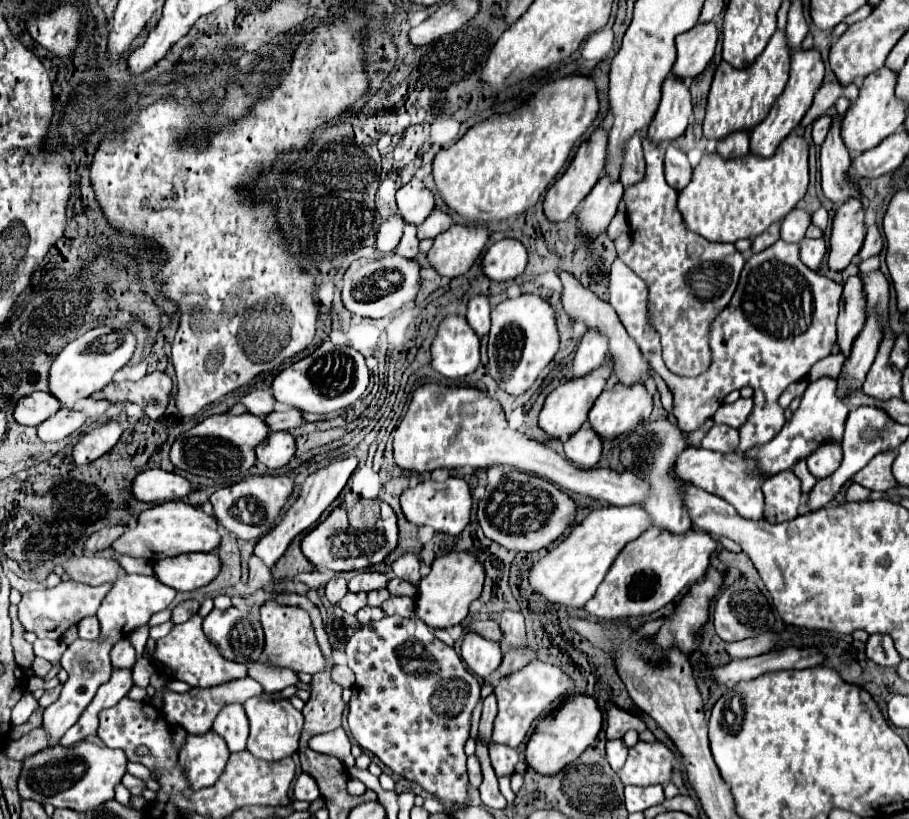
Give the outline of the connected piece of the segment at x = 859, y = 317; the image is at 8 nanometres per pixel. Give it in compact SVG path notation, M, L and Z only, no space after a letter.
M849 276L843 290L843 302L845 308L837 320L837 334L839 334L837 344L841 354L849 358L851 346L859 336L861 328L865 326L865 316L867 316L867 294L861 276Z

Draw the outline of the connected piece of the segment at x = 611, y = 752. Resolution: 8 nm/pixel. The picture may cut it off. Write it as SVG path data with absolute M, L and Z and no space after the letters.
M609 740L607 742L607 760L615 772L619 772L623 768L627 754L629 754L629 750L623 740Z

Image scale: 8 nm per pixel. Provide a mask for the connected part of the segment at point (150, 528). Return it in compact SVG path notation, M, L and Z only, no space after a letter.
M181 500L157 504L157 506L141 512L137 526L127 528L125 534L113 544L113 548L121 554L147 558L153 562L167 558L167 556L187 554L187 552L213 552L221 544L221 534L217 530L219 524L213 518L212 513L203 512L201 508L195 508Z

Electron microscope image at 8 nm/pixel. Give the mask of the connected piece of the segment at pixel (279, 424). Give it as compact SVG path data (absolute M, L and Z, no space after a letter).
M297 408L277 410L277 412L271 412L271 414L265 418L265 424L267 424L271 430L293 430L293 428L303 426L303 424L305 424L305 418L303 418L301 410L297 410Z

